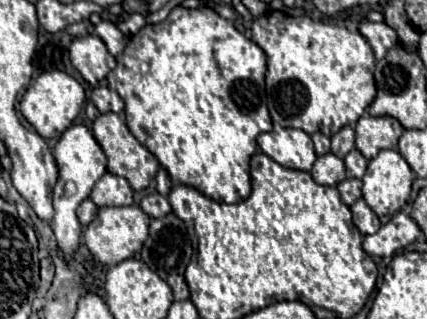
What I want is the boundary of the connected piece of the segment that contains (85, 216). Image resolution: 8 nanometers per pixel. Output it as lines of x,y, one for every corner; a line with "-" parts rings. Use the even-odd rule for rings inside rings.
87,198
87,200
83,200
83,202
79,204
79,208
77,208
77,218
79,218
79,222
81,222
83,228
89,226
89,222
95,218
97,210
99,210
99,208
95,206
95,202
93,202
91,198

